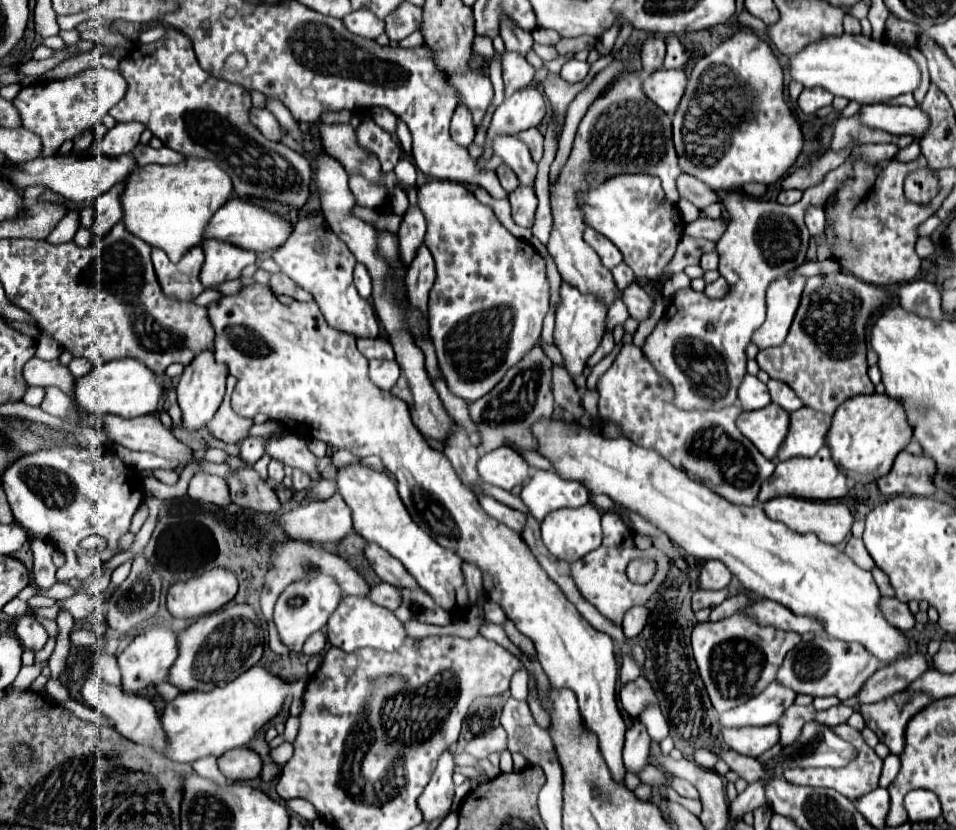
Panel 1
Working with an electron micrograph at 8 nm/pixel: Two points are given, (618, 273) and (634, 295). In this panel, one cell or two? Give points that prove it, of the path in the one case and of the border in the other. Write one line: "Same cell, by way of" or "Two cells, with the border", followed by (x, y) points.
Two cells, with the border (622, 291), (626, 290), (627, 288), (629, 288), (629, 286), (632, 286), (634, 283), (638, 281)

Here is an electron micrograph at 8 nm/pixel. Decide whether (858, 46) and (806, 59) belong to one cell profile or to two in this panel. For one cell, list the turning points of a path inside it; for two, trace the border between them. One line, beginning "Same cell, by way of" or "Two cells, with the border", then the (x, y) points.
Same cell, by way of (853, 53)

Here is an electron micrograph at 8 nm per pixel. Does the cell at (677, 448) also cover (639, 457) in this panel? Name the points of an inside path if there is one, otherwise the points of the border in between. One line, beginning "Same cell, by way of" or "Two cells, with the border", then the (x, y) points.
Two cells, with the border (600, 433), (608, 439), (617, 439), (624, 436), (637, 446), (656, 450), (675, 468), (686, 472), (690, 479), (699, 481), (703, 486), (712, 491)

